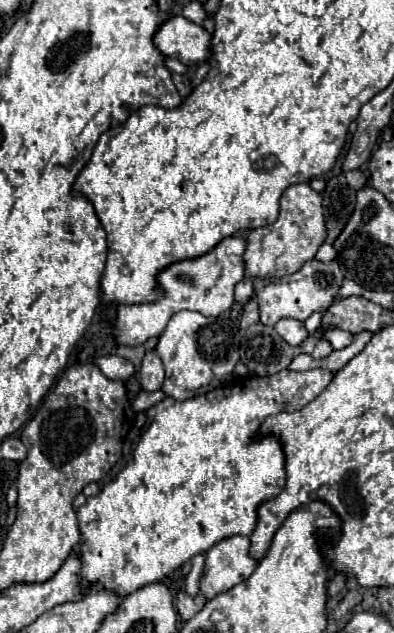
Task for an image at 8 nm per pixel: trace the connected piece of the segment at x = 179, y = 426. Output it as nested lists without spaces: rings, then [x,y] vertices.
[[[314,368],[314,370],[306,370],[306,372],[292,372],[292,370],[282,370],[280,374],[274,376],[248,376],[242,378],[240,384],[234,386],[224,386],[224,388],[216,388],[208,394],[200,394],[194,398],[188,398],[184,402],[178,402],[174,398],[166,398],[158,404],[154,404],[150,410],[146,410],[146,416],[152,418],[152,422],[144,428],[144,432],[140,434],[140,440],[136,444],[136,452],[134,452],[134,460],[118,474],[116,480],[108,482],[102,492],[98,496],[88,498],[88,502],[78,508],[78,520],[80,520],[80,532],[82,532],[82,544],[80,544],[80,554],[82,554],[82,584],[84,586],[98,586],[98,588],[108,588],[114,590],[122,596],[128,596],[132,592],[136,592],[138,588],[158,582],[164,576],[172,574],[174,570],[178,570],[182,564],[190,562],[192,556],[208,552],[216,542],[234,536],[234,534],[242,534],[248,536],[254,532],[256,522],[258,522],[258,508],[264,500],[272,500],[276,498],[284,484],[286,484],[286,470],[284,470],[284,450],[280,440],[274,434],[262,436],[260,434],[260,426],[262,422],[272,416],[272,414],[280,414],[286,410],[300,410],[304,408],[308,402],[312,402],[334,378],[334,372],[328,368]]]

